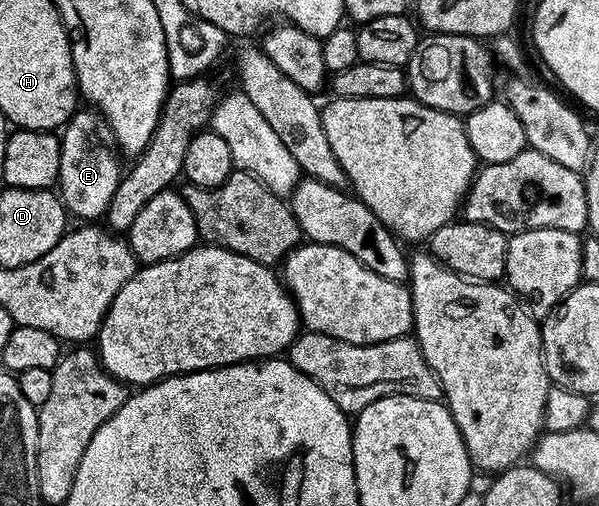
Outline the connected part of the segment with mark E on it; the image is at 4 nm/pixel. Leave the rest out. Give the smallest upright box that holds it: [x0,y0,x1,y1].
[58,110,122,222]

